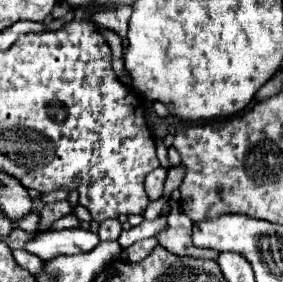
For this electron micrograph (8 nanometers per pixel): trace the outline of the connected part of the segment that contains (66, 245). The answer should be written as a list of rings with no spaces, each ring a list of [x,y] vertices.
[[[82,228],[74,230],[48,230],[36,234],[24,244],[24,250],[46,260],[52,260],[62,254],[82,254],[90,252],[98,244],[98,234]]]

